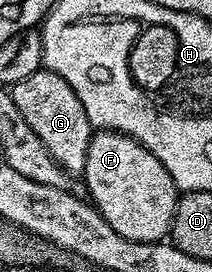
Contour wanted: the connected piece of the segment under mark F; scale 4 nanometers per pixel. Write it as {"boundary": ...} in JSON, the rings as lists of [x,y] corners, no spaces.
{"boundary":[[[94,130],[87,145],[87,165],[83,172],[85,187],[92,206],[127,241],[162,242],[169,234],[169,227],[175,217],[175,205],[179,192],[171,173],[150,151],[121,131]]]}

